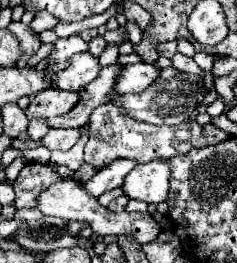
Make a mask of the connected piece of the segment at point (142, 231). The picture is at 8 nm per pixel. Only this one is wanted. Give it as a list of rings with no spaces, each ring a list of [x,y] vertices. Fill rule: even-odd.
[[[74,179],[56,181],[52,187],[48,187],[48,191],[42,191],[40,193],[38,209],[44,215],[60,217],[60,219],[66,219],[66,221],[86,221],[98,237],[106,237],[106,235],[116,235],[116,237],[118,235],[130,235],[140,245],[144,245],[144,243],[154,241],[160,235],[158,225],[156,225],[156,221],[152,219],[150,213],[128,213],[128,211],[124,211],[124,213],[112,213],[106,207],[100,207],[98,205],[98,199],[92,199],[82,189],[82,185],[78,181],[74,181]]]

